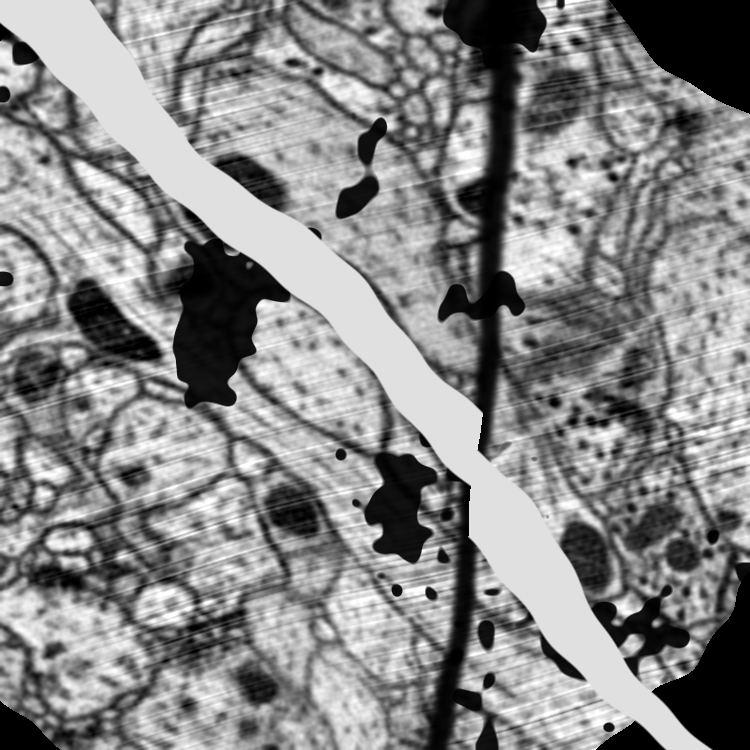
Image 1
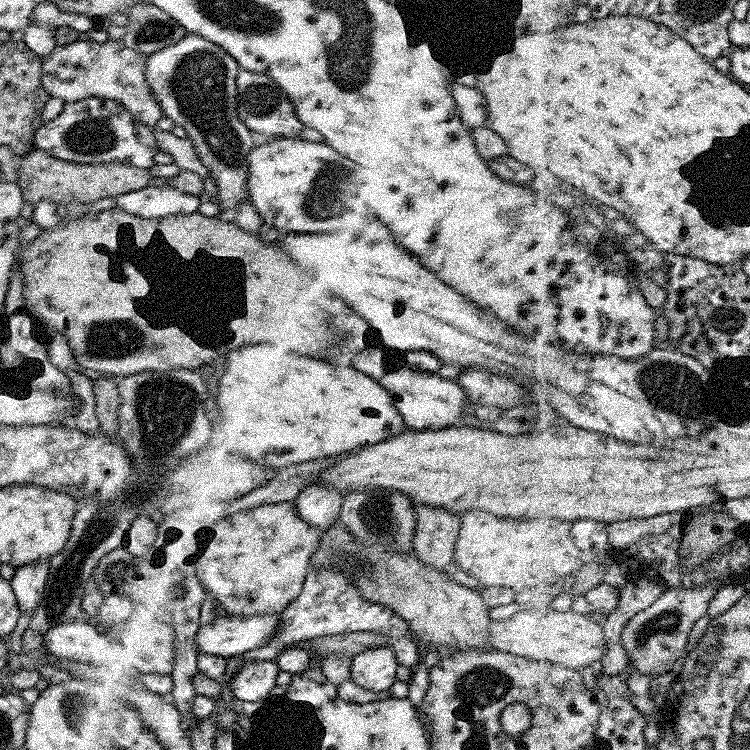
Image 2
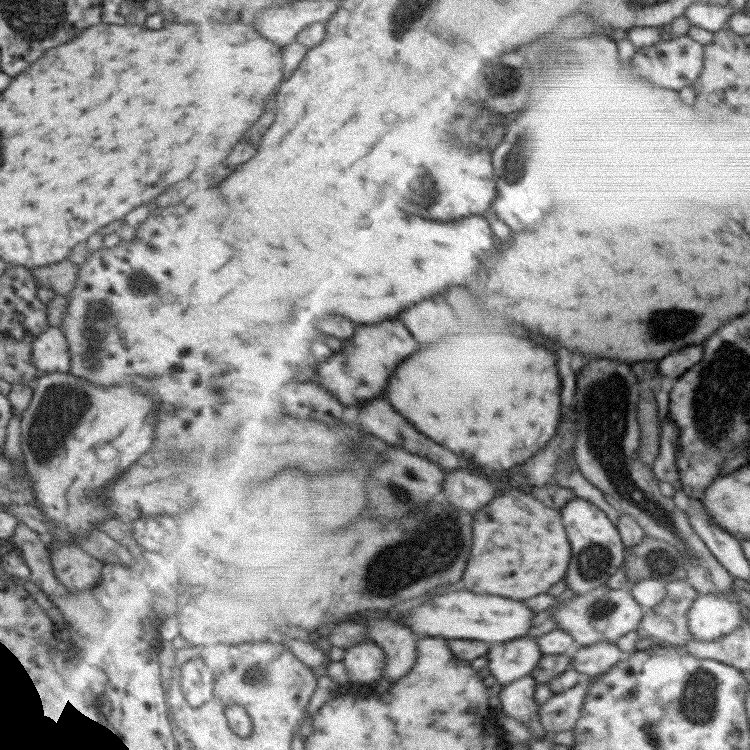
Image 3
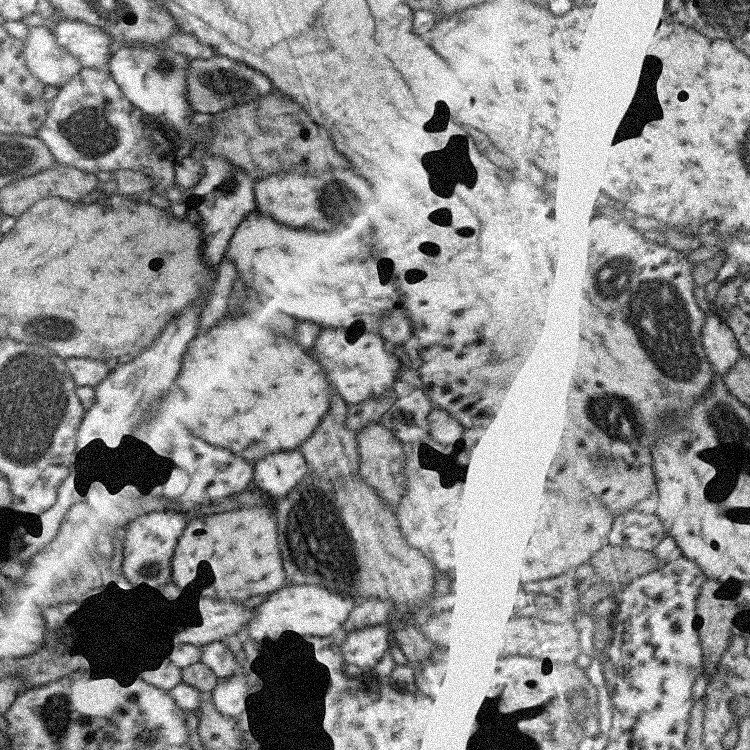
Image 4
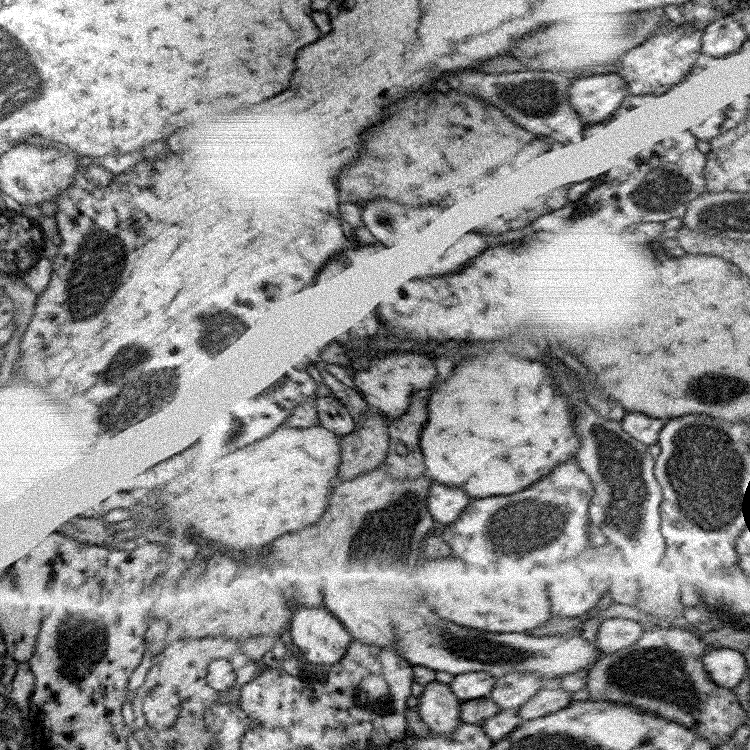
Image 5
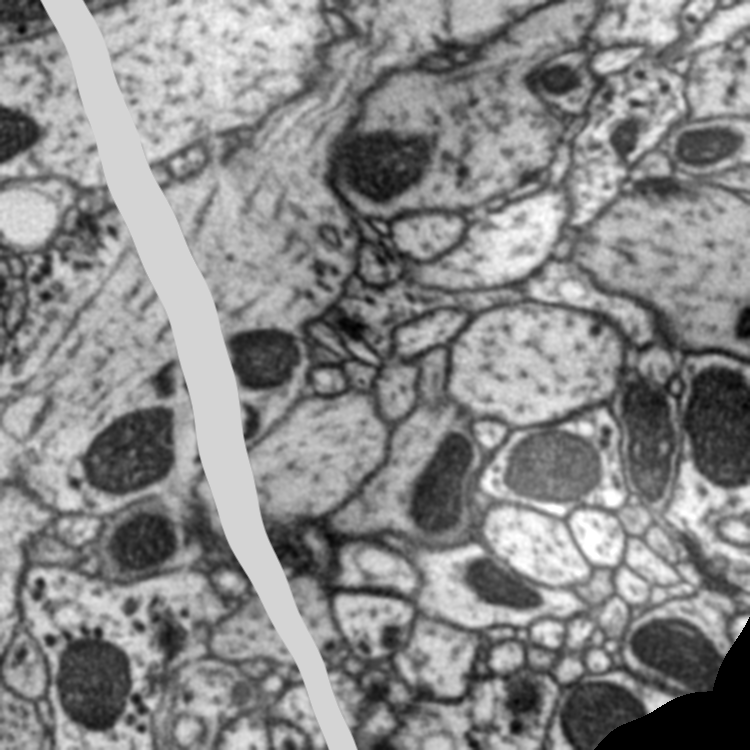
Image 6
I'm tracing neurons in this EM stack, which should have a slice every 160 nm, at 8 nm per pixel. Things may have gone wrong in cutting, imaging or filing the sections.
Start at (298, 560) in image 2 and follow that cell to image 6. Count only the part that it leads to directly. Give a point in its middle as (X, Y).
(546, 550)

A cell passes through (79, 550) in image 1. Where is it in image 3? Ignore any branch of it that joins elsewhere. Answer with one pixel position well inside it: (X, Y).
(514, 660)

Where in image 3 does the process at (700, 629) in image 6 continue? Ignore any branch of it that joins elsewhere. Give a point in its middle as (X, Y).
(669, 622)

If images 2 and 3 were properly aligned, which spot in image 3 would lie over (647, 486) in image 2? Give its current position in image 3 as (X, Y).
(110, 492)

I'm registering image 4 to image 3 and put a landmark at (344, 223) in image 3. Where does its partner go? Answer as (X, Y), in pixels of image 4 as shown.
(387, 225)

